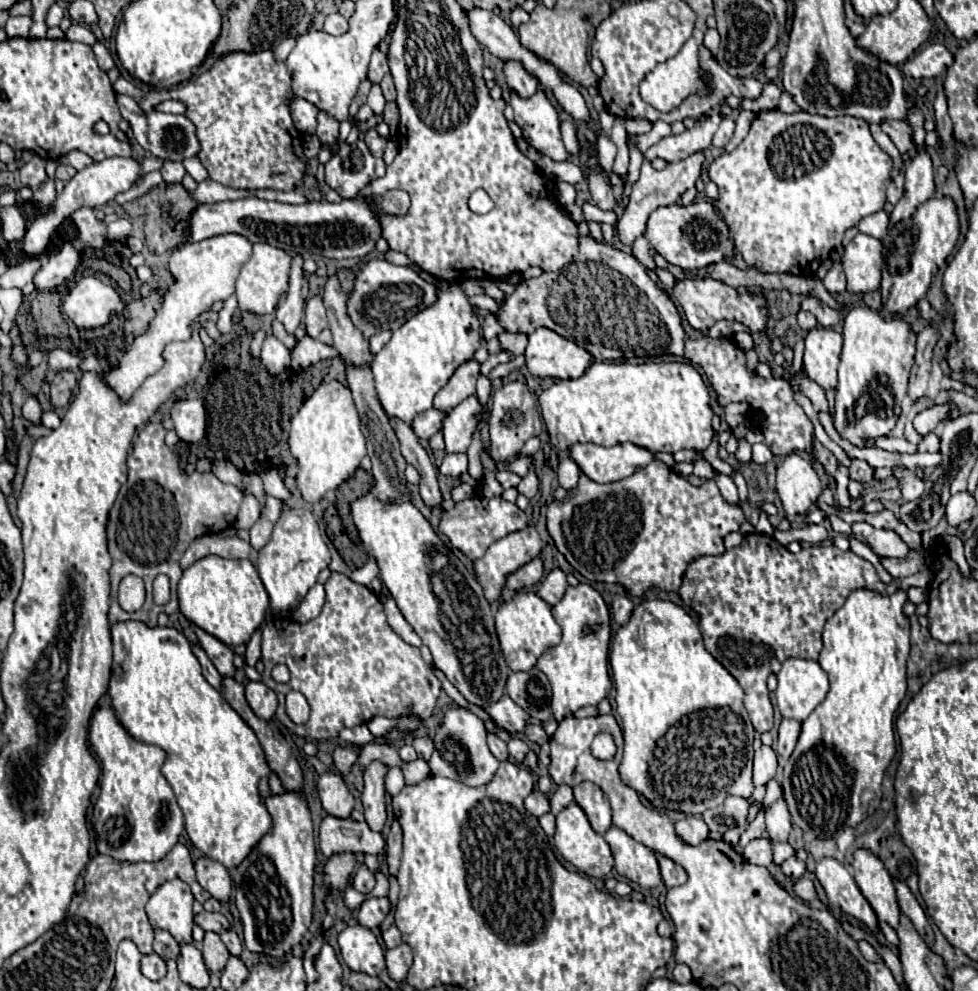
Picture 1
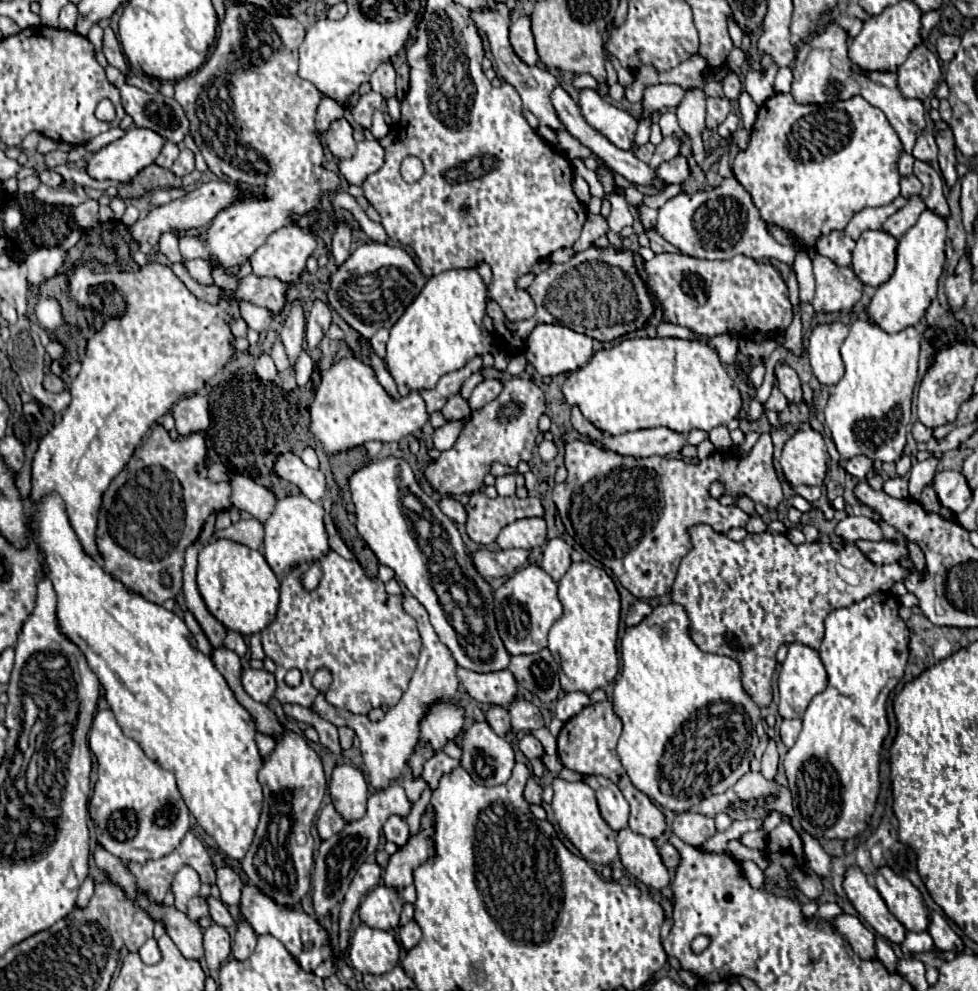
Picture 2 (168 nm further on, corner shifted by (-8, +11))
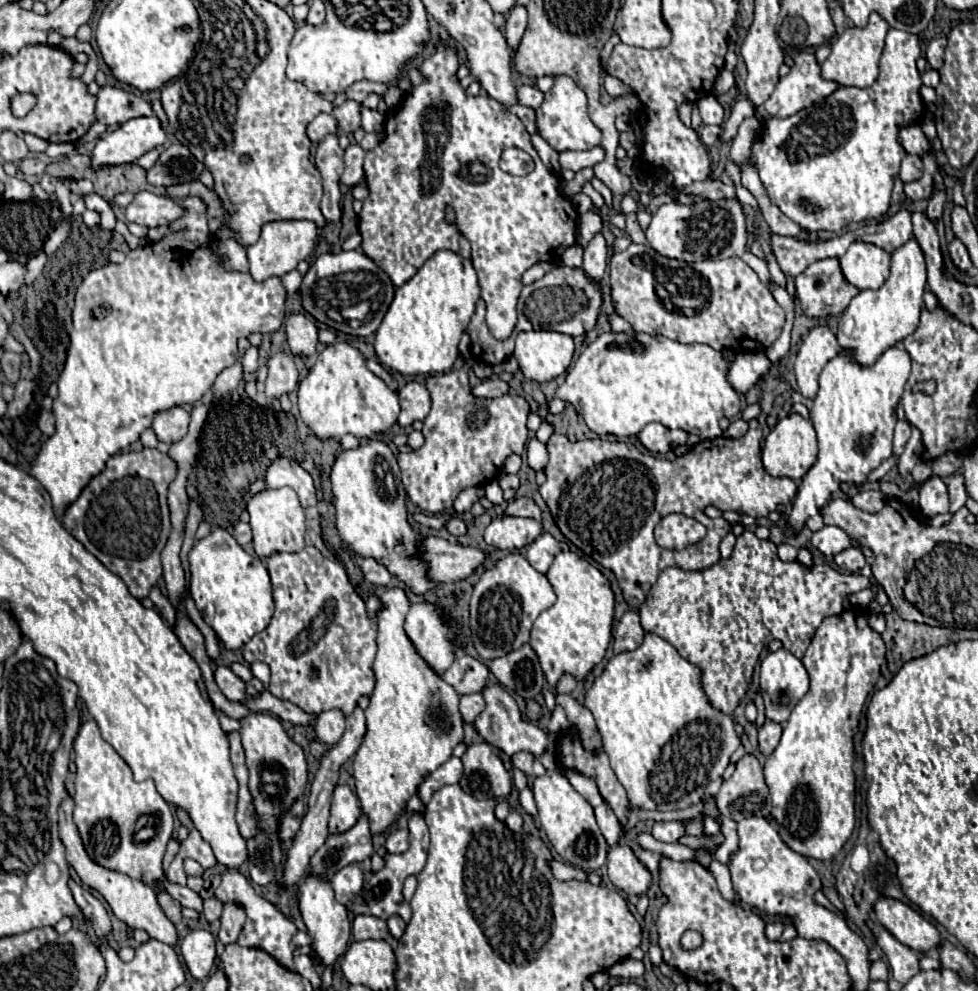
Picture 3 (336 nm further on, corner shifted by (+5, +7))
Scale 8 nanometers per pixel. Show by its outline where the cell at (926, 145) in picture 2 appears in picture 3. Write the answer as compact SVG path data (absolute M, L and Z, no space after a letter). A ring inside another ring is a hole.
M907 155L901 163L901 173L899 173L899 179L903 183L911 183L911 181L917 181L921 179L923 175L923 163L921 163L921 157L917 155Z

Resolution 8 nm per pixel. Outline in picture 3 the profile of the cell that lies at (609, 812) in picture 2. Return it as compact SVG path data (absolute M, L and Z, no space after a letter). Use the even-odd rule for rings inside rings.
M607 803L595 807L595 817L597 817L597 823L599 823L599 829L601 829L603 837L607 839L607 845L609 845L609 847L617 845L617 843L621 841L623 829L621 829L619 819L617 819L615 813L611 811L611 807L609 807Z

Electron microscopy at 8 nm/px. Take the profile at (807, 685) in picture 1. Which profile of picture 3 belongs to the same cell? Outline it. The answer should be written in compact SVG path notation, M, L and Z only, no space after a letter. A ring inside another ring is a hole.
M787 649L767 653L761 661L761 693L765 701L765 717L775 723L785 723L797 701L809 691L809 675L803 663Z

